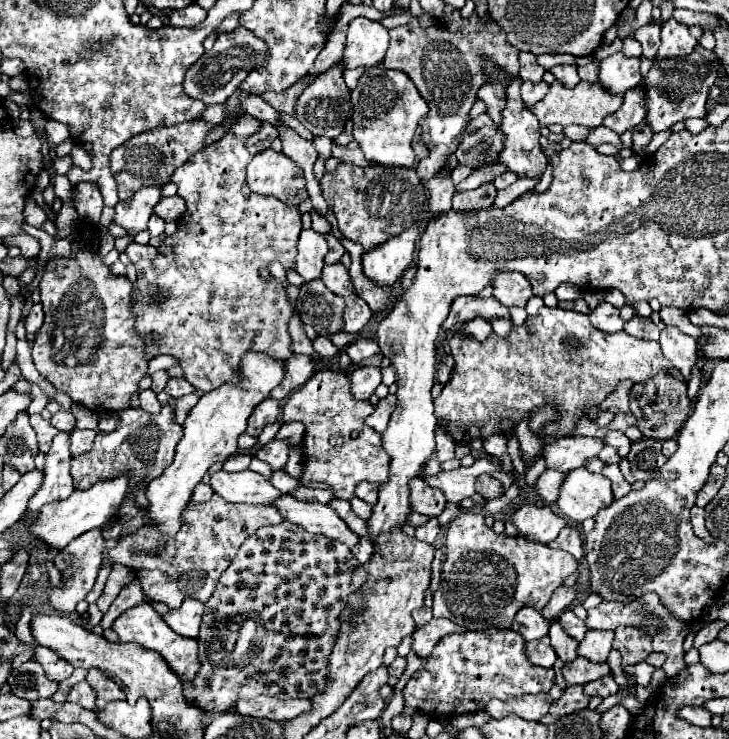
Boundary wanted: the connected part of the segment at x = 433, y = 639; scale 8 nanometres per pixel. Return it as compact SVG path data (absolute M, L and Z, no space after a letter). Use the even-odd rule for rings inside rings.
M432 618L428 624L414 630L414 634L412 634L412 650L414 650L414 654L418 658L426 658L426 656L430 656L430 652L434 650L434 644L438 644L438 640L442 636L456 634L456 632L466 632L466 628L458 628L450 620Z

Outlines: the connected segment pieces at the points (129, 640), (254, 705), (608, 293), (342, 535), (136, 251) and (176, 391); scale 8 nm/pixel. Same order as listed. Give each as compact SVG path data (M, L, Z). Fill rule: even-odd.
M144 602L142 606L134 606L134 608L126 610L122 616L118 616L112 624L112 630L118 634L122 644L138 644L144 650L158 652L164 658L164 662L170 666L170 670L182 680L192 680L200 668L198 642L178 636L166 622L162 622L162 616L148 602Z
M260 696L254 700L238 700L236 710L242 716L284 722L284 720L292 720L302 712L308 712L310 700L278 700L278 698Z
M616 289L605 290L604 300L619 309L626 304L624 295Z
M280 496L272 502L286 522L304 528L310 534L322 534L326 538L338 540L348 548L358 544L358 536L346 526L346 522L330 508L320 502L302 502L294 496Z
M132 242L128 248L126 248L126 254L128 254L128 258L132 260L132 262L138 262L140 258L150 258L150 260L154 260L156 258L156 248L154 246L142 246L142 244L136 244L136 242Z
M170 378L168 384L166 384L166 388L164 388L164 392L170 394L172 398L180 398L184 394L196 392L196 388L190 386L190 384L186 384L186 380L182 380L182 378Z

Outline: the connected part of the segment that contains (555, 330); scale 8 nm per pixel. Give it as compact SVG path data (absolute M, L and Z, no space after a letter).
M542 306L542 308L540 308L540 314L528 316L522 326L512 326L512 330L510 330L508 336L496 336L496 334L492 332L484 342L478 342L478 340L474 340L474 338L470 338L470 336L458 336L458 334L460 334L460 332L456 332L456 334L450 338L450 348L452 348L450 354L454 356L454 362L456 362L456 364L454 364L454 372L452 372L450 380L444 384L440 396L434 400L434 404L436 404L436 416L448 420L448 434L450 434L450 438L452 438L456 444L470 444L472 440L476 440L476 438L488 438L488 436L494 434L494 432L508 434L508 432L512 432L512 430L518 426L520 420L528 420L528 418L532 416L534 408L542 408L542 406L546 406L546 404L554 404L554 406L560 410L560 420L554 422L554 424L550 424L550 428L544 428L544 430L542 430L544 434L550 436L550 438L546 440L546 444L548 444L550 440L556 440L558 436L568 434L568 432L574 428L576 420L584 417L583 412L580 410L582 410L584 406L598 406L598 404L616 388L616 384L618 384L620 380L632 378L634 382L644 382L644 380L648 380L650 376L656 376L660 370L666 368L666 359L662 355L658 342L646 342L646 340L628 336L624 330L614 332L614 334L600 332L598 328L594 328L594 326L590 324L590 320L588 320L586 314L578 314L578 312L570 312L570 310L562 310L562 308Z

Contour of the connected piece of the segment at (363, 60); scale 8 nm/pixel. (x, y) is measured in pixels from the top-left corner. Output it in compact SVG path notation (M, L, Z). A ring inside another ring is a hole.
M356 18L348 24L346 32L346 48L342 54L344 68L358 66L376 66L382 62L388 48L388 30L378 22L368 18Z

